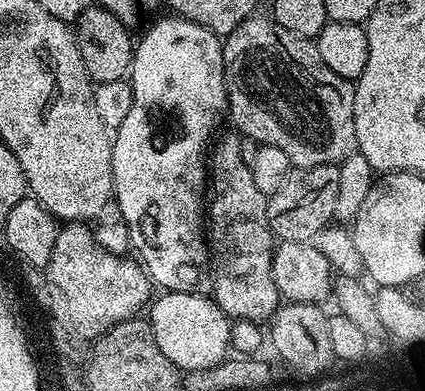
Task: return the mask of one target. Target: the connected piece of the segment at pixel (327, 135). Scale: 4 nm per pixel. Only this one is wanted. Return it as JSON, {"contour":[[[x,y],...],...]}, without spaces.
{"contour":[[[253,16],[233,34],[227,35],[223,39],[224,57],[226,59],[226,81],[228,84],[228,109],[227,113],[232,114],[232,122],[237,131],[245,138],[253,138],[261,146],[273,146],[282,148],[286,152],[289,163],[293,167],[301,170],[315,170],[317,168],[328,168],[328,165],[339,164],[344,158],[350,156],[358,150],[356,144],[356,133],[354,132],[354,96],[356,95],[353,83],[349,79],[338,76],[338,72],[330,72],[318,52],[315,41],[302,36],[294,36],[294,32],[286,32],[278,23],[272,21],[271,17]]]}

